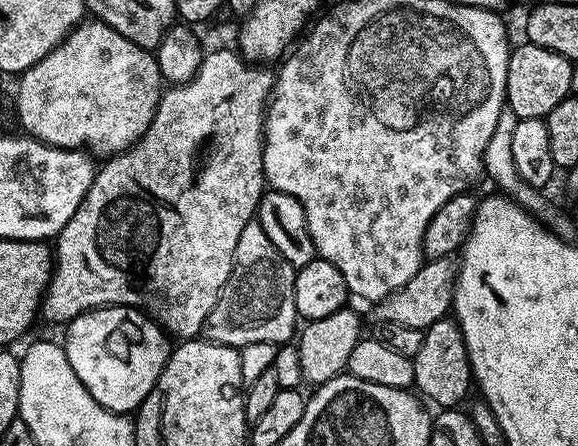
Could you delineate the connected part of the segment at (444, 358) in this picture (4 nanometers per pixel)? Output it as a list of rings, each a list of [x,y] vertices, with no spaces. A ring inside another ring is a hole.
[[[448,317],[441,321],[433,321],[433,325],[427,327],[426,331],[423,332],[421,349],[417,349],[411,364],[413,365],[413,377],[415,378],[414,390],[428,404],[436,403],[436,408],[458,408],[462,404],[459,402],[470,391],[473,391],[469,349],[465,349],[465,337],[454,318]]]

